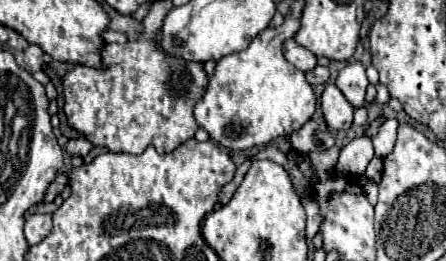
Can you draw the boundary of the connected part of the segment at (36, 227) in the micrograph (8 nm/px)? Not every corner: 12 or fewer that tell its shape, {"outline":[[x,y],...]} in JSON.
{"outline":[[33,213],[25,221],[29,245],[43,241],[53,229],[49,213]]}

